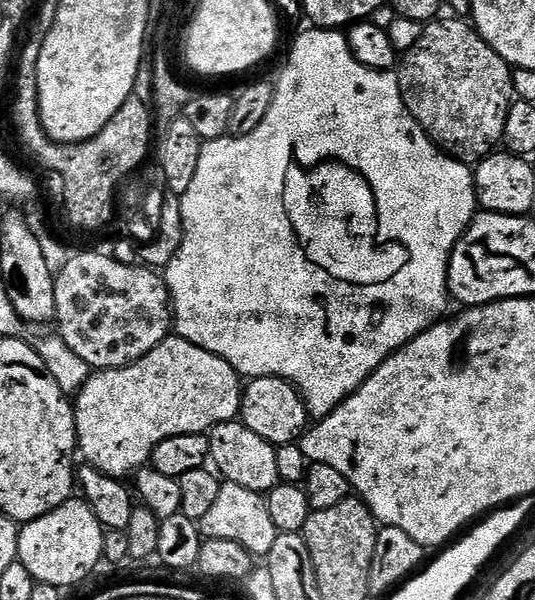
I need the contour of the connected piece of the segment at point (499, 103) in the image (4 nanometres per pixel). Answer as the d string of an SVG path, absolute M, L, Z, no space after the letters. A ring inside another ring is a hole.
M442 16L422 27L420 40L401 55L398 83L408 112L424 128L432 141L457 162L477 164L499 149L504 136L504 120L514 97L514 76L507 62L489 46L469 21Z

